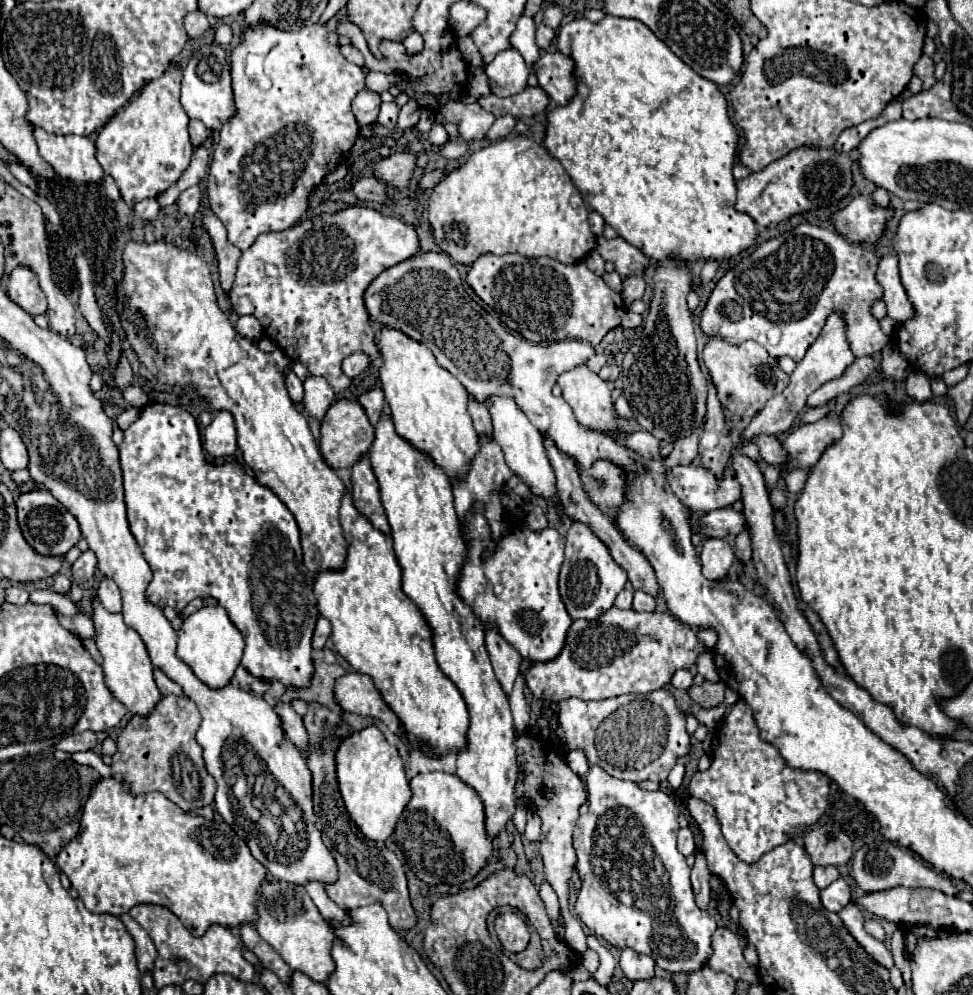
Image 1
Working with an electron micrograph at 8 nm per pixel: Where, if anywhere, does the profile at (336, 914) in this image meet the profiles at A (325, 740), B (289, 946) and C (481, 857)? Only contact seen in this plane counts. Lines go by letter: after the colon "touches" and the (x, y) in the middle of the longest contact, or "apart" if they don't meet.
A: touches (333, 901)
B: touches (317, 907)
C: apart

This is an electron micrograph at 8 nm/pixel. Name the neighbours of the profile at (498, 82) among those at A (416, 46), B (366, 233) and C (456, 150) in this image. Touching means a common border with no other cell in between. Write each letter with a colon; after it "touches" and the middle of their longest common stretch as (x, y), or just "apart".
A: apart
B: apart
C: apart

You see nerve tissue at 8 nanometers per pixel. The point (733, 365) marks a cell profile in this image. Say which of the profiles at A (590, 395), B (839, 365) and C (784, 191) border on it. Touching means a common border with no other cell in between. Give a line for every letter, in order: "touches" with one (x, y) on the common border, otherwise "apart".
A: apart
B: touches (773, 396)
C: apart

